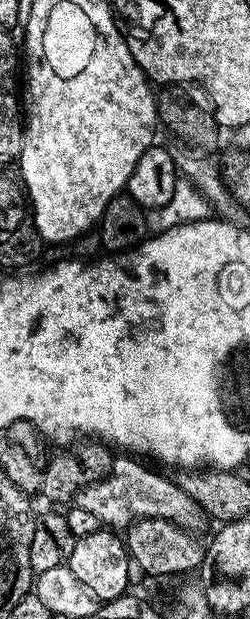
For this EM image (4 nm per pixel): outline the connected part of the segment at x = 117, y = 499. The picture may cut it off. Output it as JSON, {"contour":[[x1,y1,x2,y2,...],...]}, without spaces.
{"contour":[[133,455,114,456,109,476,96,481,94,485,86,485,76,494,75,504,83,507,83,511,92,511,101,520,102,526,113,531,128,530,134,521,143,517,163,519,175,523,181,529,197,531,207,521,207,514,199,503,187,495,187,491,179,488,176,480,169,478,168,481,163,474,137,461,140,460]]}

